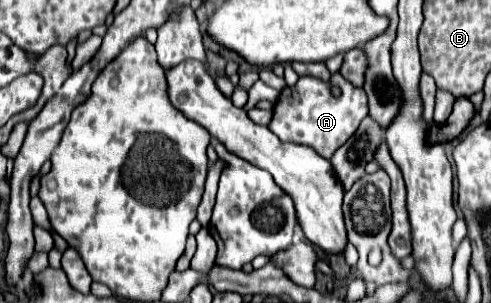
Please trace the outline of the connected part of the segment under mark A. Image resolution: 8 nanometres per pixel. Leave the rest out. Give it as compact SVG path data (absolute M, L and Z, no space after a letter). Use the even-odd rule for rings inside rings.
M332 74L330 82L318 80L314 76L302 76L294 86L286 86L274 104L274 116L268 128L282 140L314 148L322 158L332 158L332 154L346 144L346 140L358 130L360 122L368 116L366 94L356 88L340 74ZM332 86L340 88L340 96L332 94Z

